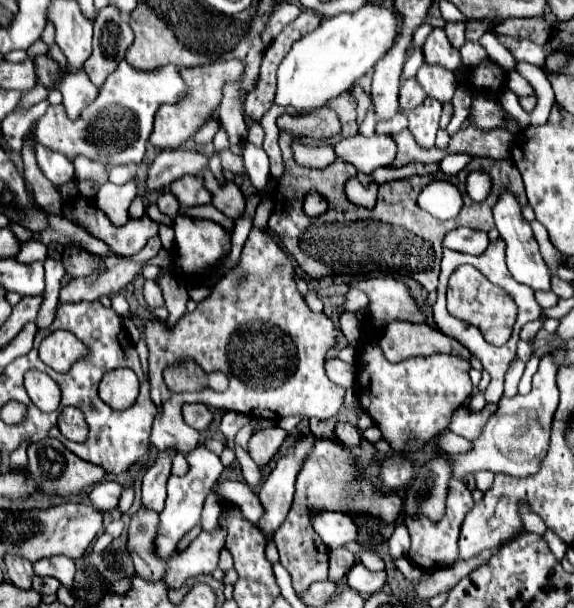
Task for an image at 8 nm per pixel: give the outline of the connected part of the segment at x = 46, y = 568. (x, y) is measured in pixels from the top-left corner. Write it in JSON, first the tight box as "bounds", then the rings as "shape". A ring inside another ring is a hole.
{"bounds":[34,555,76,589],"shape":[[[56,555],[56,557],[46,557],[46,559],[40,559],[34,563],[34,573],[36,575],[48,575],[48,577],[54,577],[60,581],[60,585],[64,585],[66,589],[72,587],[72,581],[74,581],[74,573],[76,573],[76,567],[74,567],[74,561],[68,559],[68,557],[62,557],[62,555]]]}

